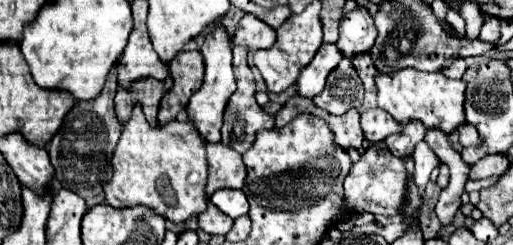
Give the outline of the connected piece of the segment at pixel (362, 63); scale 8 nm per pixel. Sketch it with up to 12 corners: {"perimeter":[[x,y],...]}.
{"perimeter":[[369,52],[353,54],[355,66],[365,90],[375,92],[377,68]]}

